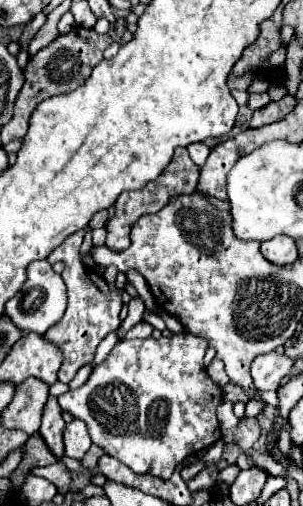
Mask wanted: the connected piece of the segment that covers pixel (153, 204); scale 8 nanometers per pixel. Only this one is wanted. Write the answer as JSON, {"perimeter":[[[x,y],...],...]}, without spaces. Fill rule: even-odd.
{"perimeter":[[[177,148],[169,166],[163,170],[163,174],[157,178],[157,180],[151,180],[147,182],[147,186],[143,186],[141,190],[133,190],[133,192],[121,192],[117,202],[115,202],[115,214],[111,216],[111,220],[107,222],[107,240],[105,244],[115,250],[115,252],[121,252],[125,248],[129,248],[131,244],[131,238],[129,238],[129,232],[131,232],[131,226],[145,214],[151,214],[151,212],[157,212],[161,210],[169,198],[175,198],[175,196],[181,196],[181,194],[193,194],[195,188],[197,188],[197,176],[199,176],[199,166],[189,158],[189,152],[187,148]]]}

